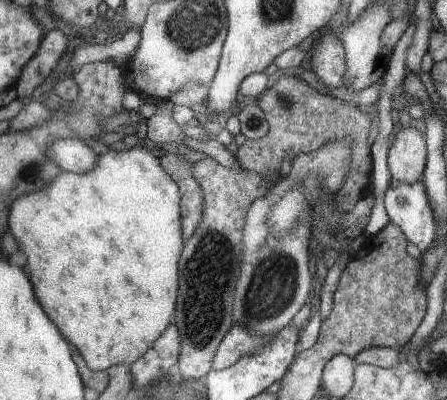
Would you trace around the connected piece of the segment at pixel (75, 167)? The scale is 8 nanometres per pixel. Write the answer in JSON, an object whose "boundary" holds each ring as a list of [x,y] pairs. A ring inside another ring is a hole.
{"boundary":[[[60,139],[47,148],[47,155],[59,166],[62,172],[84,174],[97,161],[97,154],[78,139]]]}

